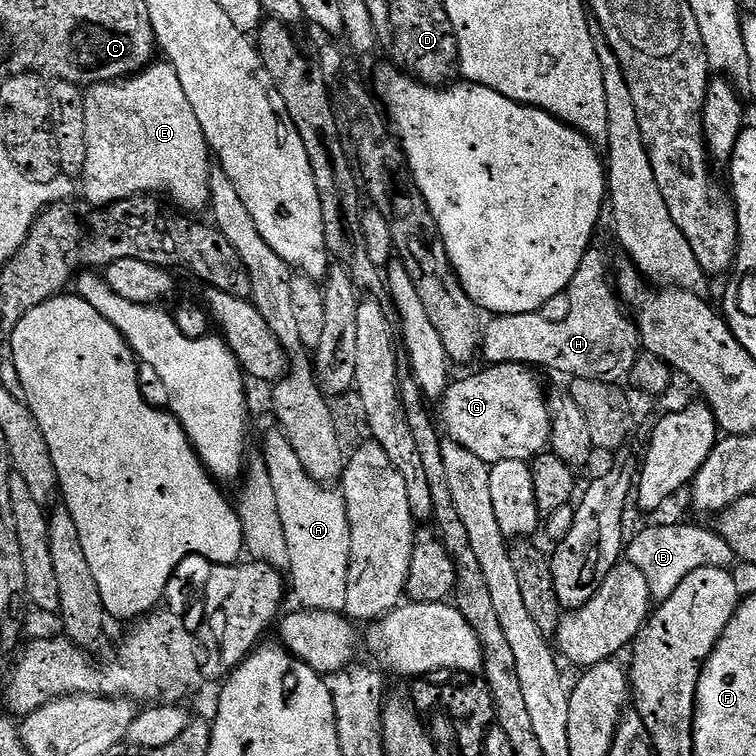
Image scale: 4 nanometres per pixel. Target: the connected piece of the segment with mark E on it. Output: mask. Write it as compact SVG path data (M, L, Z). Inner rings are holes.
M153 62L135 76L112 80L109 84L91 85L84 94L84 109L86 166L82 173L82 196L88 203L103 206L131 196L163 194L177 209L188 214L200 214L196 212L209 207L210 174L214 164L202 122L198 122L194 115L194 106L190 106L190 98L186 98L186 90L182 90L182 82L178 82L172 64Z

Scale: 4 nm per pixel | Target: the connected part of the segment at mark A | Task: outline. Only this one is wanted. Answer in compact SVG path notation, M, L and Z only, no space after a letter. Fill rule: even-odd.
M273 430L265 434L262 455L266 470L270 470L270 482L278 501L278 515L286 530L287 549L290 550L288 572L291 591L292 588L296 591L296 596L304 603L301 605L305 609L343 613L346 606L346 574L350 566L350 522L343 495L335 487L319 484L317 480L310 478L310 474L306 474L306 470L302 470L302 462L298 462L298 454L294 454L294 446L290 446L284 432Z

